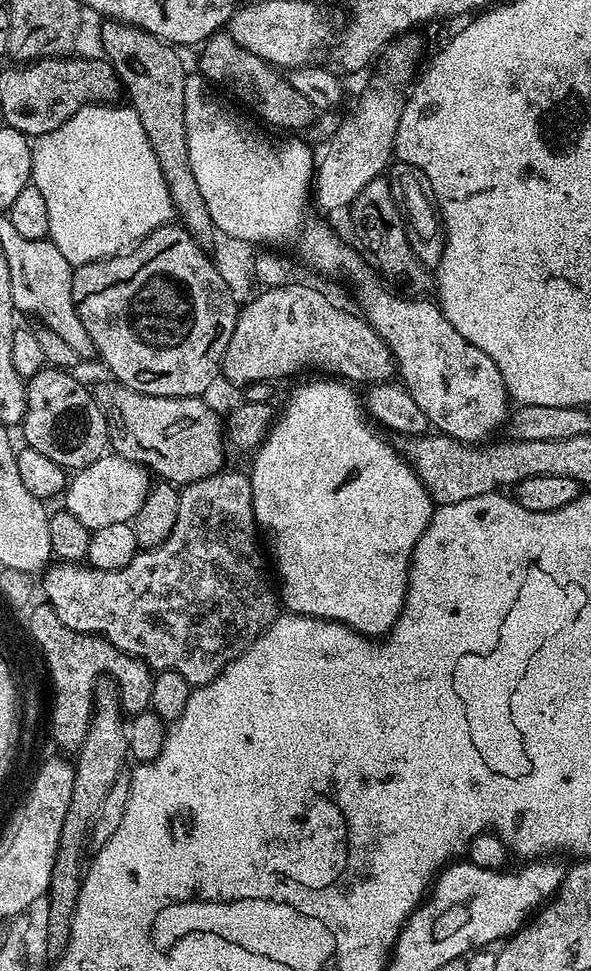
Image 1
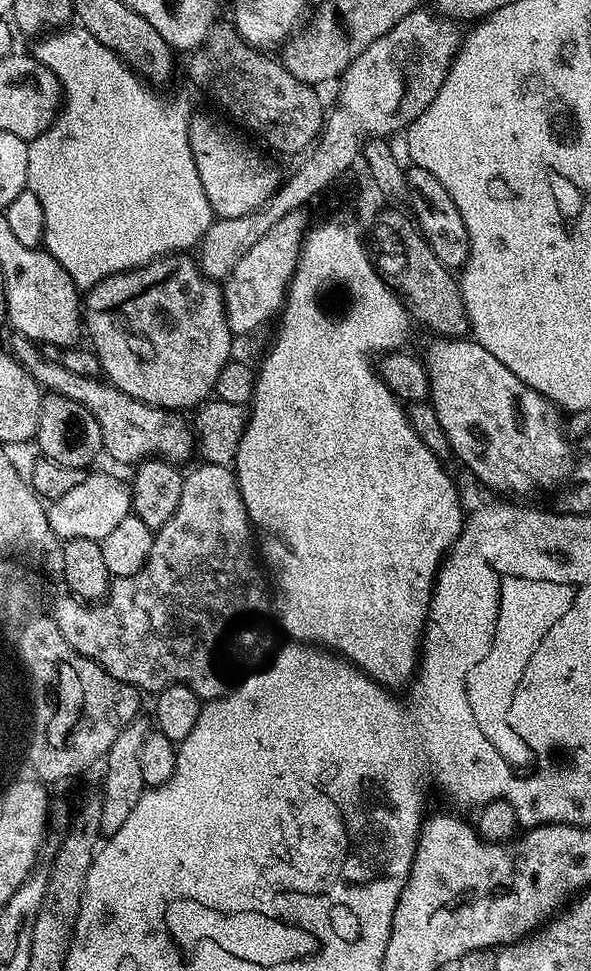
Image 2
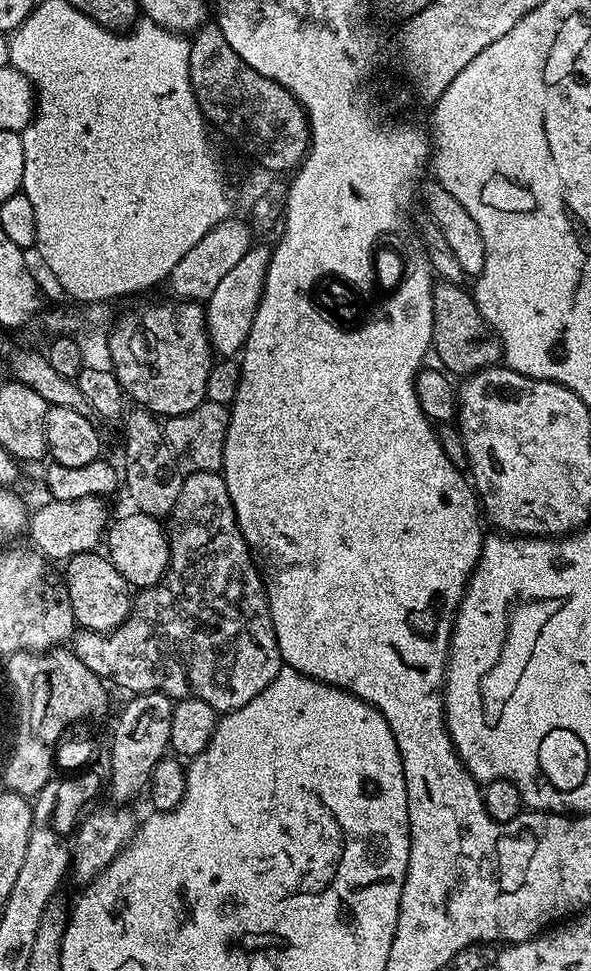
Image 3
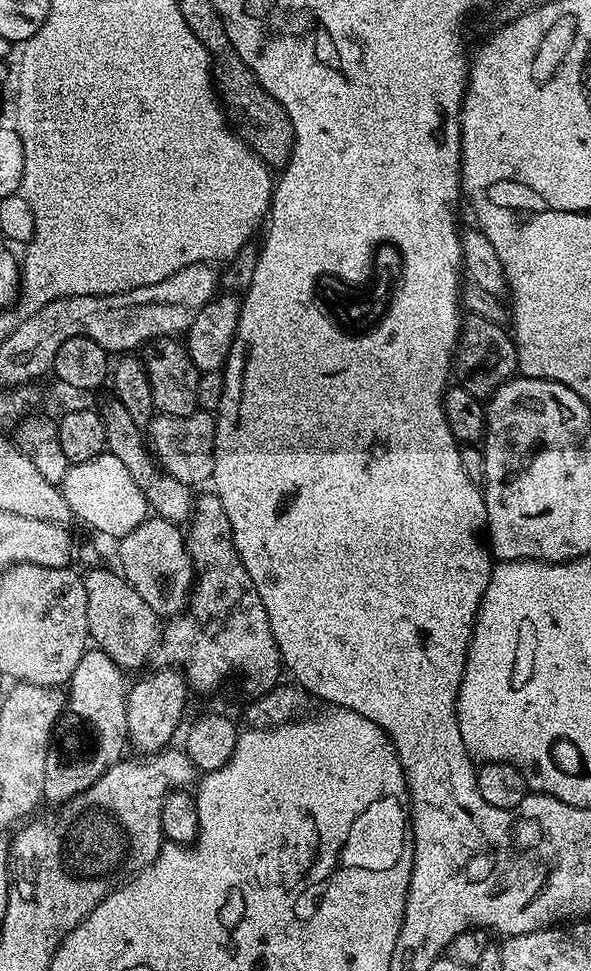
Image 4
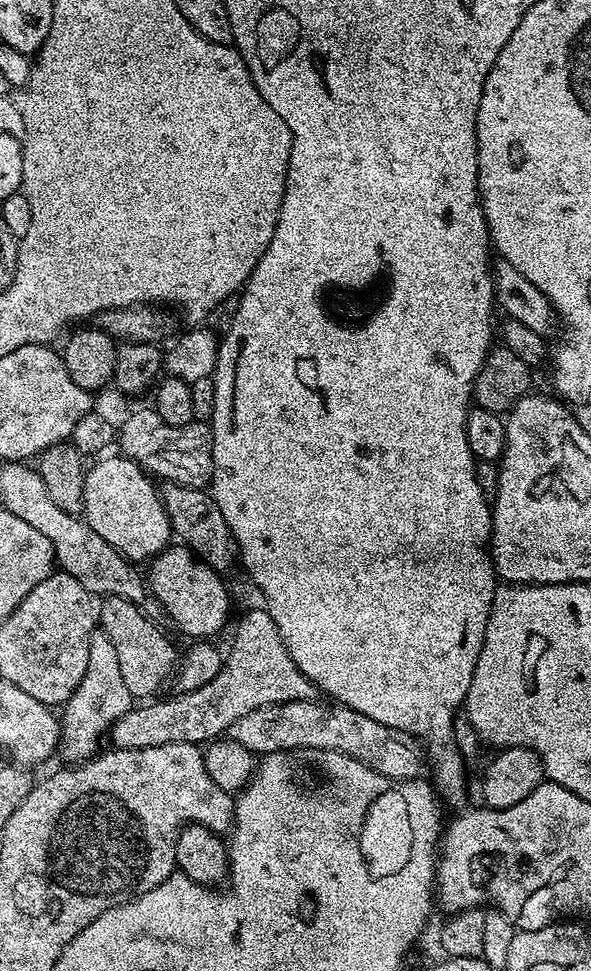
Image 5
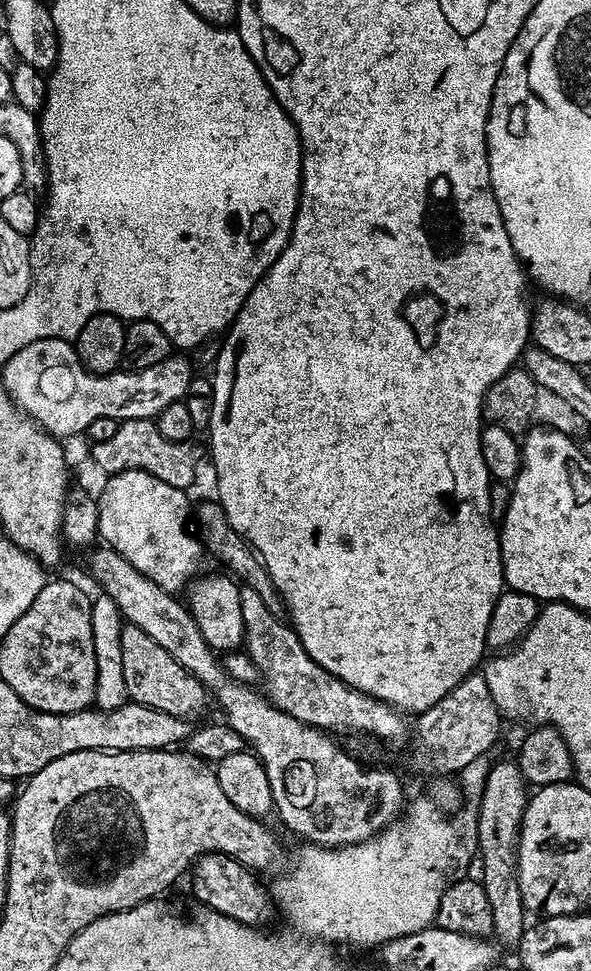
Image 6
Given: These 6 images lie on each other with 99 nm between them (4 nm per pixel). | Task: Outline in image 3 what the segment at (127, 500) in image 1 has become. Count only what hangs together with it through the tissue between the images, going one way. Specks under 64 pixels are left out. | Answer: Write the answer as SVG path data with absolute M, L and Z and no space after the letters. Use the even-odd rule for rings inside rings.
M83 496L77 500L49 499L40 509L31 513L27 531L32 532L34 548L49 561L67 562L74 554L90 552L101 547L110 524L110 515L103 499Z

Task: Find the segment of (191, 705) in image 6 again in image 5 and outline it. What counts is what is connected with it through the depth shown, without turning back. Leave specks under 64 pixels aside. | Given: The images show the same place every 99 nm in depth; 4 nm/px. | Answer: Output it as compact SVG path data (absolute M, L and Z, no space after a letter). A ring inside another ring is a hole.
M109 596L99 607L98 628L114 645L118 654L118 667L122 669L122 678L126 681L126 690L130 690L133 698L155 697L155 692L167 680L169 683L178 663L175 646L168 641L167 634L143 612L145 609L141 605L121 596Z

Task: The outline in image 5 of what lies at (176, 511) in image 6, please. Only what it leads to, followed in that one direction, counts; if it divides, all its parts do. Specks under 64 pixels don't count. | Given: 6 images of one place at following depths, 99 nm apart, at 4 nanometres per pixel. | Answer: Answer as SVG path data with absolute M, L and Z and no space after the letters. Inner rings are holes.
M123 454L112 455L97 459L97 464L93 468L91 465L84 473L83 519L88 521L94 534L106 538L106 542L127 556L129 561L151 561L153 556L160 555L169 547L174 536L161 489L139 464Z

